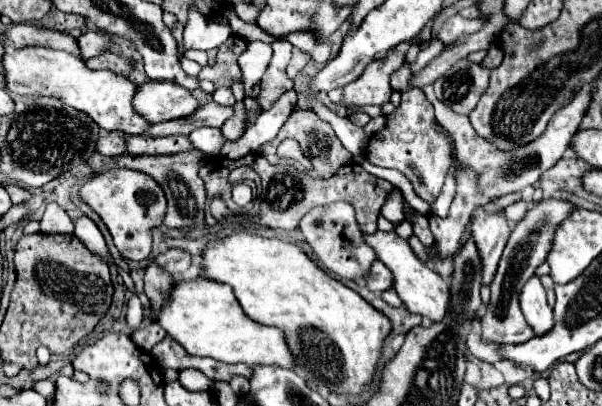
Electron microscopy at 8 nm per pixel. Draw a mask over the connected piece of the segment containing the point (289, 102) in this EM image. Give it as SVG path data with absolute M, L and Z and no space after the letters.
M281 95L269 111L263 111L263 115L259 115L257 125L249 127L249 131L245 131L245 135L241 135L239 141L227 141L221 149L221 155L229 159L241 159L249 153L255 153L263 143L275 139L281 125L295 109L295 103L297 95Z

